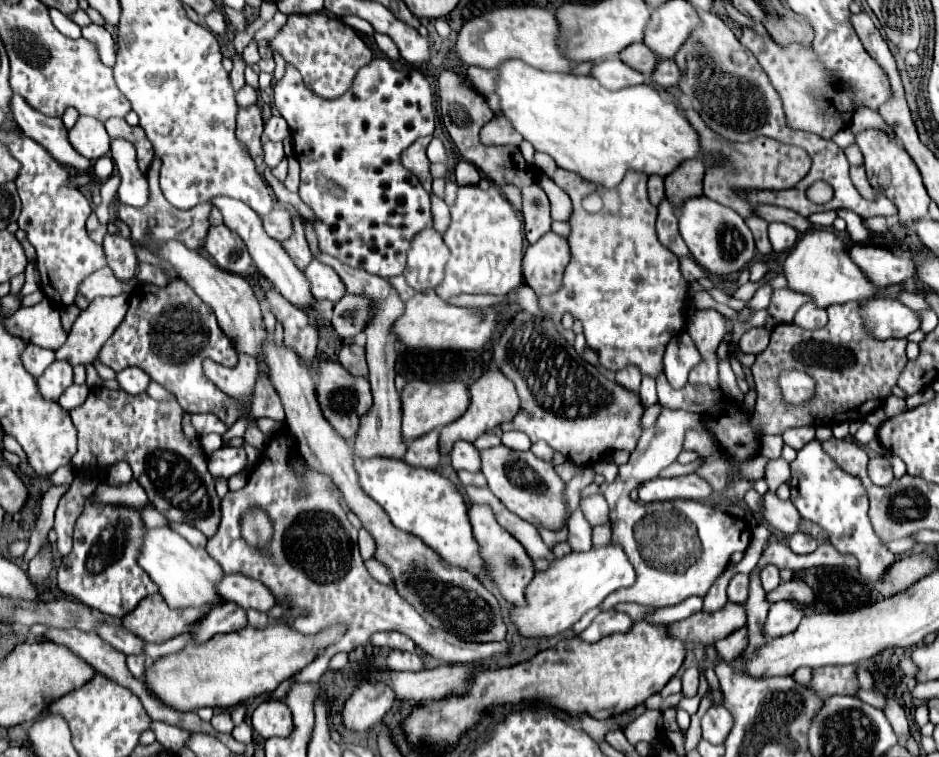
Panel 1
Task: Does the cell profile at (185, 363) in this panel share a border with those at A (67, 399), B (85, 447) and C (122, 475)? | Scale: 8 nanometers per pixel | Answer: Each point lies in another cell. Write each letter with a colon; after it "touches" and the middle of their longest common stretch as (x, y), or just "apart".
A: apart
B: touches (181, 406)
C: apart

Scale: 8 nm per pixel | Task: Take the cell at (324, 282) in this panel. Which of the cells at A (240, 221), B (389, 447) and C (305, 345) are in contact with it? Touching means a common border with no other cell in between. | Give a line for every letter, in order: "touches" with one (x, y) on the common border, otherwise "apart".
A: touches (309, 284)
B: touches (335, 272)
C: apart

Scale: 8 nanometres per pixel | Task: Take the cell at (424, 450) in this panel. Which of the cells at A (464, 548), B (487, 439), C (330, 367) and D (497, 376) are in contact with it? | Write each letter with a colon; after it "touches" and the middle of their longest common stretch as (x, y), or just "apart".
A: touches (417, 466)
B: apart
C: apart
D: touches (440, 443)

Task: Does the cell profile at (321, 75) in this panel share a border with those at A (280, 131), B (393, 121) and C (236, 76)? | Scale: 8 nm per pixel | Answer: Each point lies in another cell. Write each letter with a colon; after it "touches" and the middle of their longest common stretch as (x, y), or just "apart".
A: apart
B: touches (317, 94)
C: apart

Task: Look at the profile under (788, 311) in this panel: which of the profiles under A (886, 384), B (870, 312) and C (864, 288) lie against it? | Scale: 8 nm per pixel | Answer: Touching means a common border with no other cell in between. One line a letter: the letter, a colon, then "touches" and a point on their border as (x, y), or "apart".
A: touches (784, 322)
B: apart
C: touches (800, 292)

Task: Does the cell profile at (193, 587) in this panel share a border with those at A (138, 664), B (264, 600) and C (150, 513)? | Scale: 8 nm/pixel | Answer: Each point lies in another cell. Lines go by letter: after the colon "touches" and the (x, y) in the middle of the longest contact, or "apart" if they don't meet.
A: apart
B: touches (215, 588)
C: touches (156, 525)

